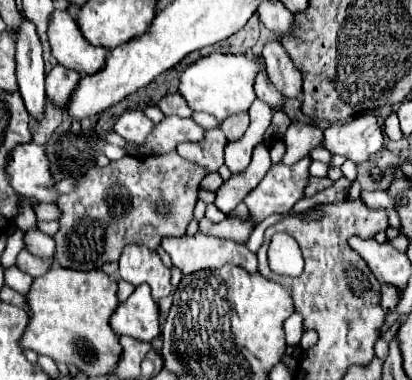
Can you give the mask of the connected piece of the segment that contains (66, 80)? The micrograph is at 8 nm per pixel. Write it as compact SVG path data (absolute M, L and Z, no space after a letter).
M56 65L48 75L46 75L46 97L56 103L56 107L64 107L78 83L80 75L78 71L66 71L66 67Z

